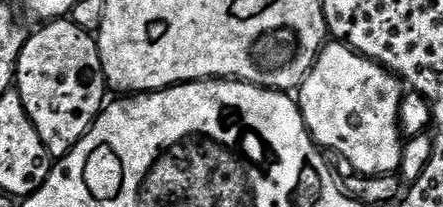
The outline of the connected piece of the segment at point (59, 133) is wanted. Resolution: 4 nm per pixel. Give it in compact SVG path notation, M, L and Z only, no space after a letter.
M69 17L39 25L37 29L35 34L33 31L27 37L18 57L16 89L20 100L24 100L24 112L28 112L28 120L32 120L36 132L40 132L40 140L46 145L47 155L57 160L90 131L91 124L97 120L98 113L108 101L108 87L98 55L98 40L91 31L80 28Z

